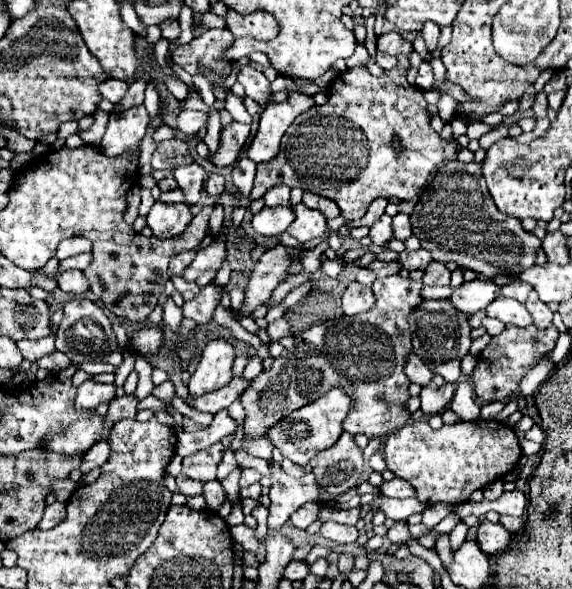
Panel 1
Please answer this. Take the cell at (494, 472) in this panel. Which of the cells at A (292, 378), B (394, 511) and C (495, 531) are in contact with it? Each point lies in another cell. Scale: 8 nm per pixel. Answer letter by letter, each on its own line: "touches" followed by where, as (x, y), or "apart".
A: touches (397, 428)
B: touches (420, 501)
C: apart

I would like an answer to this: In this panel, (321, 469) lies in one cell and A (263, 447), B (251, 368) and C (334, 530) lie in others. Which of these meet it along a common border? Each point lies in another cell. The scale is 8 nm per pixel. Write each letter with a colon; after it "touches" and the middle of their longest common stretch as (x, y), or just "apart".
A: apart
B: apart
C: apart

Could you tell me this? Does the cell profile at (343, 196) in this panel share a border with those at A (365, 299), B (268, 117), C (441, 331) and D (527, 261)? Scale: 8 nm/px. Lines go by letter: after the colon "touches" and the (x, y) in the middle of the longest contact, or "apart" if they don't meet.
A: apart
B: touches (284, 134)
C: apart
D: touches (435, 174)

